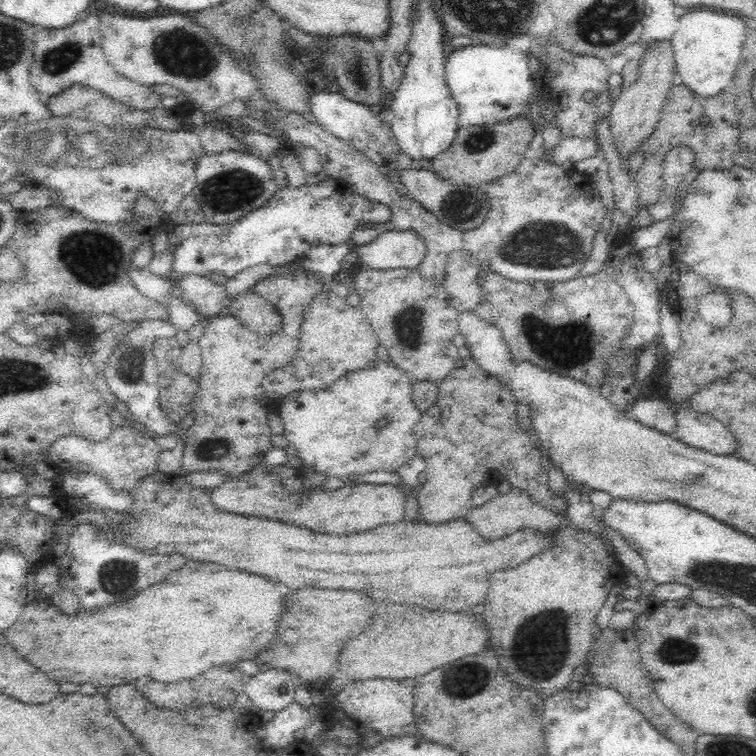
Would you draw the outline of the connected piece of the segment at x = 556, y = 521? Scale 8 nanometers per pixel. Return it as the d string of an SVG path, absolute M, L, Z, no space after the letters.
M511 487L504 492L493 492L491 499L478 507L472 507L465 519L486 539L496 540L522 529L534 529L540 532L557 532L562 526L569 526L565 513L558 514L540 506L524 490Z

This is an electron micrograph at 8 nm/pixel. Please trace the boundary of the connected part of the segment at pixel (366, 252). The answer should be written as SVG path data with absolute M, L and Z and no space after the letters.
M387 231L374 241L355 247L356 266L370 270L417 269L424 255L424 241L411 231Z

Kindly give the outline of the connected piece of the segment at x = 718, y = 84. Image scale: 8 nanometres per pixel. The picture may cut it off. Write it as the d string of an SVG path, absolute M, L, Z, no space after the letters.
M692 10L680 16L680 30L672 36L675 72L679 83L686 85L701 98L713 97L722 92L733 79L741 62L744 42L744 22L736 16Z

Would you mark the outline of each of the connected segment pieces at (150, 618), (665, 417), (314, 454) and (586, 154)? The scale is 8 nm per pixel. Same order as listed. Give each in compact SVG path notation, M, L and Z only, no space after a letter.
M186 564L178 572L178 576L180 576L178 582L174 582L174 584L170 584L168 580L158 582L158 584L138 592L136 596L132 596L130 600L126 600L122 604L108 604L108 606L92 608L92 610L80 608L78 612L66 615L62 609L56 608L56 605L52 602L50 602L50 606L39 605L37 602L28 603L20 618L14 623L14 626L4 632L7 642L20 657L32 663L34 668L41 669L43 673L46 673L47 677L52 678L54 681L73 684L89 683L96 687L111 687L117 682L118 684L128 684L128 682L134 682L134 678L140 678L140 676L150 676L150 678L154 678L154 680L158 680L160 683L170 683L180 681L182 678L192 678L196 674L204 674L210 668L226 664L226 662L236 664L239 660L254 660L256 656L260 656L260 650L274 638L276 622L278 622L278 616L282 614L282 594L274 590L274 584L272 584L271 580L266 580L262 576L256 576L256 574L244 571L236 572L236 569L229 569L225 566L220 566L220 564L196 564L196 566L194 564Z
M660 400L638 402L634 408L630 407L629 410L634 412L634 415L630 415L630 417L638 422L672 436L674 426L676 426L676 418L666 402L660 402Z
M377 360L369 367L345 374L329 388L288 393L279 411L284 427L282 436L288 445L295 446L308 473L318 471L340 479L349 475L360 477L374 470L396 472L417 453L414 427L422 412L412 400L413 383L414 379L394 363Z
M588 137L562 138L554 150L546 151L544 160L556 165L573 167L579 160L599 156L598 141Z

